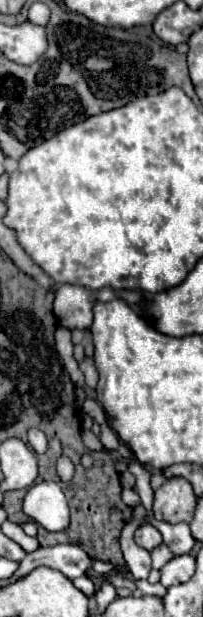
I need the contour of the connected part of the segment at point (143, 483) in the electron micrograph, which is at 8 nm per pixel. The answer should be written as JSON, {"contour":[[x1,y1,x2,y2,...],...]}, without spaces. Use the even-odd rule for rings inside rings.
{"contour":[[138,461,128,465,128,471,136,478,135,489,140,496,141,502,147,511,145,522,149,522,148,512,152,510,154,491,150,486,150,473]]}

